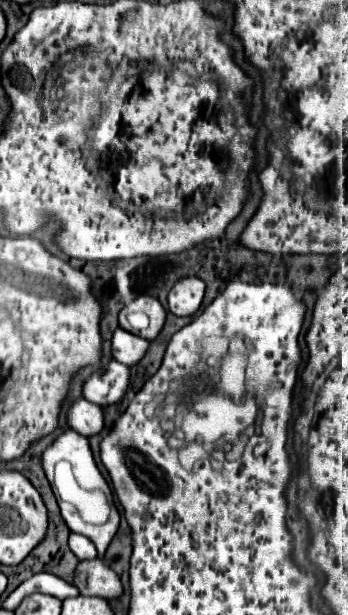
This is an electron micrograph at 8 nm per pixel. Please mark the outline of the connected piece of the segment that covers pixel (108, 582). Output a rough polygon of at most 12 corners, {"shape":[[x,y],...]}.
{"shape":[[98,557],[78,563],[74,585],[82,595],[112,599],[120,577]]}

